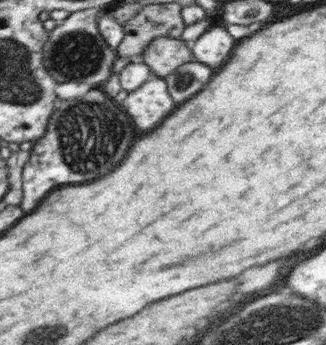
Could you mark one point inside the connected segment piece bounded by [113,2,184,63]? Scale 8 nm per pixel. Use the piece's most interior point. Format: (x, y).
(154, 20)

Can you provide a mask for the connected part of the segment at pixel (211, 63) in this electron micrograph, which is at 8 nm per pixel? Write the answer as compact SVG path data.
M214 23L193 44L189 44L193 60L217 70L231 55L235 40L225 32L225 26Z

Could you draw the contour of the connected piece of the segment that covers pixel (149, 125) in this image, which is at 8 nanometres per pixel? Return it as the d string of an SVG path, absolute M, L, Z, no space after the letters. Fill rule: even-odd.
M157 76L127 93L121 106L129 112L133 124L143 132L153 130L175 108L173 98L166 90L166 82Z

